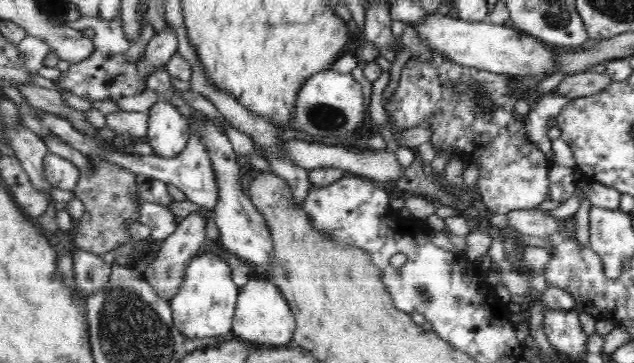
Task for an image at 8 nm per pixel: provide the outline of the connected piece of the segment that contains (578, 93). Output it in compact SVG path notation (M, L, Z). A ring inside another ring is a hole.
M590 70L584 73L568 75L551 93L568 98L579 98L604 91L613 80L608 74Z

